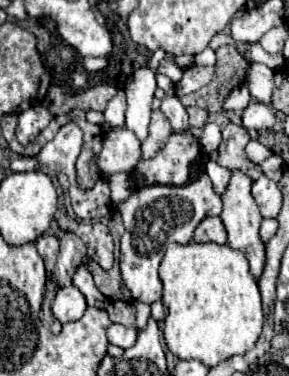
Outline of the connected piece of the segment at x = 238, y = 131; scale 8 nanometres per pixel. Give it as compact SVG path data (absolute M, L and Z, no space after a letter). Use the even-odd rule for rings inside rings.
M228 122L222 130L222 142L218 146L218 162L222 166L226 166L228 170L232 168L240 168L244 172L248 172L248 176L252 176L252 180L256 180L256 176L262 174L260 164L254 164L252 160L246 158L244 148L250 142L250 134L242 124L236 122Z

